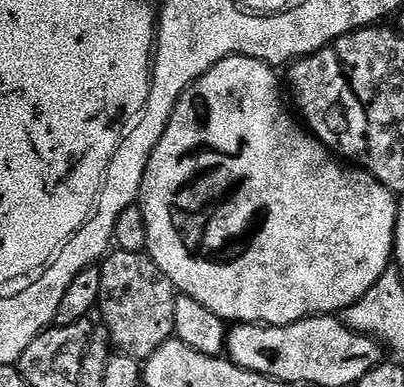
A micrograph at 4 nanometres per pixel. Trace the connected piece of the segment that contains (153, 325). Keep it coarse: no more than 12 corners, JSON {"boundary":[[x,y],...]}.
{"boundary":[[150,256],[102,261],[110,343],[148,360],[175,335],[174,286]]}

